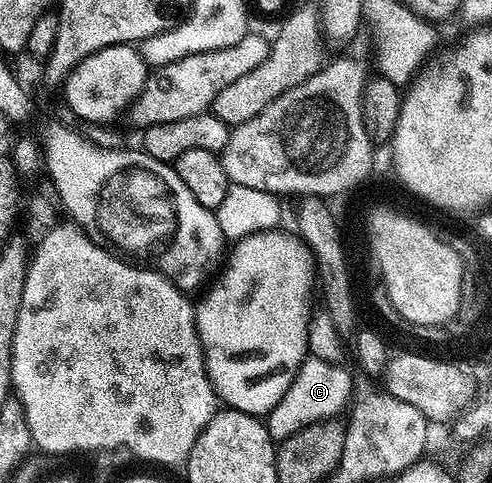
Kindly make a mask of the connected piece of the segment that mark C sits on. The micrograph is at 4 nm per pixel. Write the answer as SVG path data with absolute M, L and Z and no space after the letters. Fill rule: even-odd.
M310 357L302 364L297 376L289 386L288 392L281 398L266 417L269 435L275 442L282 442L292 433L299 432L310 424L321 423L326 419L335 418L349 404L352 394L352 377L344 369L345 366L320 361Z

